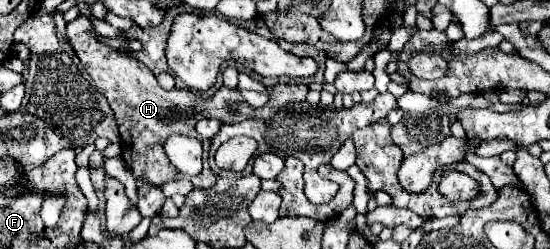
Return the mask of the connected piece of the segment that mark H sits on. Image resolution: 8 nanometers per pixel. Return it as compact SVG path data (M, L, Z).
M79 16L77 20L67 24L65 32L67 32L69 44L75 50L77 58L81 60L81 64L85 66L85 70L93 78L95 88L107 98L107 102L109 102L109 106L115 114L119 134L121 134L121 142L123 142L123 146L121 146L123 148L123 160L131 168L135 180L149 182L149 184L155 184L155 186L161 186L167 180L183 178L183 174L169 162L169 158L165 156L165 150L163 150L163 142L171 134L193 136L193 138L203 142L203 148L205 148L203 170L201 170L199 176L191 178L191 182L193 182L195 188L209 188L209 186L215 184L217 176L213 174L213 170L209 168L209 162L207 162L209 140L203 140L195 130L195 124L199 120L215 118L223 124L235 124L235 122L243 122L247 118L269 120L281 106L285 106L289 102L301 102L301 100L307 98L307 92L309 92L309 88L305 84L279 82L279 84L273 86L269 102L263 108L251 108L241 98L241 92L237 88L221 86L213 96L205 96L205 94L199 94L199 92L193 92L193 90L181 90L181 88L163 90L159 86L155 74L145 64L133 60L133 56L127 54L127 52L119 52L119 50L109 48L107 44L101 44L97 40L97 32L93 30L91 18Z

